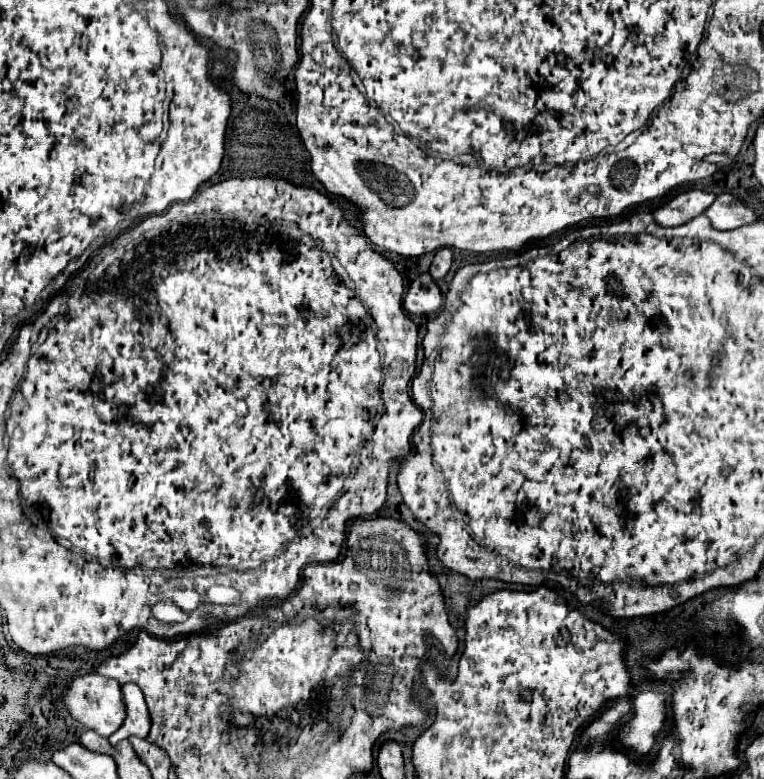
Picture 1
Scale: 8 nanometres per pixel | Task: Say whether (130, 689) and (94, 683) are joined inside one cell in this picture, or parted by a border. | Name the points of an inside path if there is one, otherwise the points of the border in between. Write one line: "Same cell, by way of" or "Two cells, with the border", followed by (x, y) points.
Two cells, with the border (109, 739), (111, 734), (121, 727), (126, 718), (125, 702), (123, 702), (123, 693), (121, 692), (122, 683)

